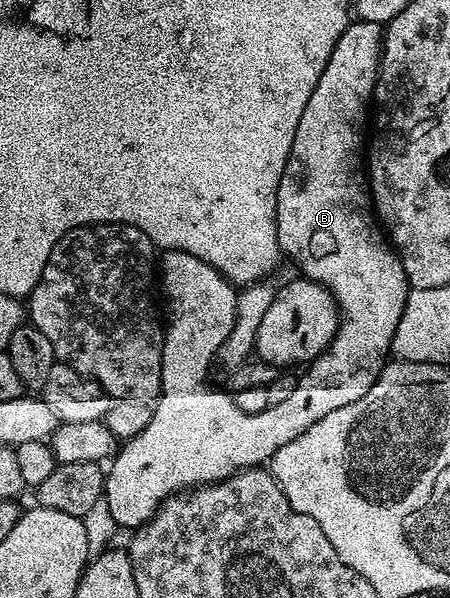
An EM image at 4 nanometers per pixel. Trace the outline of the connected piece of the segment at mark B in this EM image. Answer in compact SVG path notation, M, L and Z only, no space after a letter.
M360 19L350 20L349 26L343 31L343 35L339 35L339 39L335 43L335 51L331 51L331 59L327 59L327 67L323 67L323 75L319 75L319 83L315 83L315 91L311 91L311 99L307 99L307 107L303 107L303 116L299 119L299 127L295 127L295 143L291 143L291 155L287 159L287 167L283 171L283 179L279 179L279 195L277 196L277 238L279 239L279 247L288 260L290 257L305 272L302 274L308 280L319 283L332 293L333 300L337 302L340 317L337 333L333 336L333 341L318 357L308 362L306 369L309 370L303 375L300 374L299 384L295 387L295 391L291 391L290 397L283 399L283 403L269 404L265 410L257 414L249 414L245 410L240 410L236 406L232 392L224 393L221 389L208 389L205 386L205 380L209 377L209 368L212 365L214 367L215 358L218 356L221 344L231 335L233 324L236 323L238 290L233 282L227 280L219 271L215 271L215 267L203 263L203 259L195 259L195 255L187 255L183 251L164 250L159 257L159 281L160 284L161 281L165 284L165 297L169 300L169 321L167 317L167 324L164 326L163 359L161 360L161 392L152 406L151 423L147 423L147 427L143 427L143 431L139 431L139 435L128 438L118 448L112 460L108 462L107 472L105 473L104 496L110 502L154 501L154 503L160 503L166 497L184 493L214 481L226 481L228 477L233 477L245 469L256 469L264 466L273 460L275 451L279 451L279 447L287 447L287 443L291 443L291 439L299 439L299 435L303 435L303 431L307 431L307 427L311 427L311 423L319 423L319 419L323 419L323 415L331 415L331 411L339 411L339 407L353 405L355 399L363 399L363 395L367 395L367 391L371 391L371 387L377 382L377 377L381 374L382 367L390 360L393 340L395 339L395 327L399 327L399 319L403 315L403 307L409 298L411 286L407 275L403 271L403 263L400 257L397 256L392 244L387 240L386 234L375 216L373 199L369 192L369 182L367 180L367 161L363 156L363 142L367 137L367 129L365 133L365 112L368 109L370 112L371 102L373 101L373 88L377 85L377 66L381 60L382 36L383 25L381 23L362 21Z

